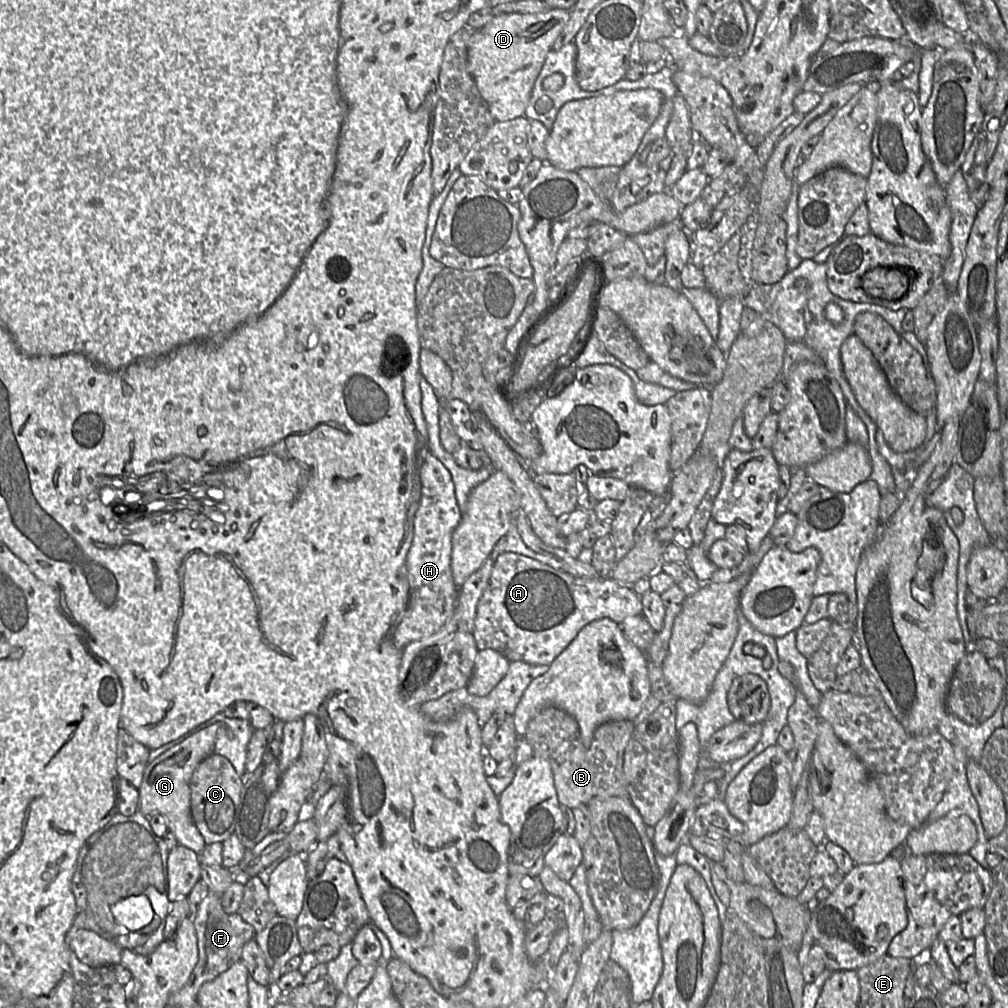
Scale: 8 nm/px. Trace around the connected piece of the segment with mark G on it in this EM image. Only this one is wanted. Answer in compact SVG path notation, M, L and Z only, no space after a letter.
M219 723L210 725L200 731L195 732L191 736L184 739L179 744L171 747L170 749L163 752L161 755L156 757L154 760L148 762L141 782L139 790L139 811L145 815L150 816L152 814L161 814L165 817L167 822L168 830L171 831L178 843L186 848L189 848L195 851L197 854L200 854L205 846L205 840L196 825L194 824L192 815L191 815L191 791L190 791L190 780L193 775L193 772L197 766L209 755L214 752L216 733L220 727Z

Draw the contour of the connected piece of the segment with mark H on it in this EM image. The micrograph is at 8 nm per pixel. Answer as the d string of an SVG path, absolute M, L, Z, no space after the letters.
M427 452L422 468L423 498L413 525L413 539L406 556L409 582L407 608L393 633L399 650L409 643L432 636L454 614L458 596L451 570L452 534L461 520L453 480L448 469Z

